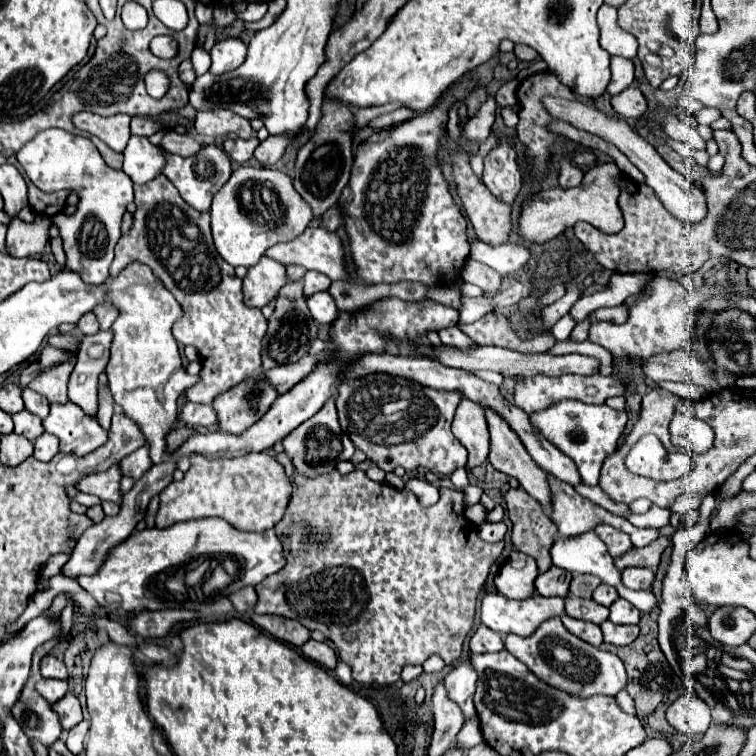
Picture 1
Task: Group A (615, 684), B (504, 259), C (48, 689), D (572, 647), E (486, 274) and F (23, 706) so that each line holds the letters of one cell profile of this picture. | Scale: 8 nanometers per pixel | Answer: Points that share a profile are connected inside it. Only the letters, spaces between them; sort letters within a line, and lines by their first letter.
A D
B
C
E
F

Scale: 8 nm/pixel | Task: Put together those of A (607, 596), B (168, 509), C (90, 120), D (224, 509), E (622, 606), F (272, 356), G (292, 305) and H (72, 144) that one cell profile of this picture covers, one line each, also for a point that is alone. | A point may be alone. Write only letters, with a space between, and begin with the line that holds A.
A
B D
C
E
F G
H

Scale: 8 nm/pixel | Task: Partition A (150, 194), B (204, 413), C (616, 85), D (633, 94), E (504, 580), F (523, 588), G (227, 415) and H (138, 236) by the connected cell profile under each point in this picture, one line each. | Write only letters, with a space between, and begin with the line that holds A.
A H
B
C
D
E F
G

